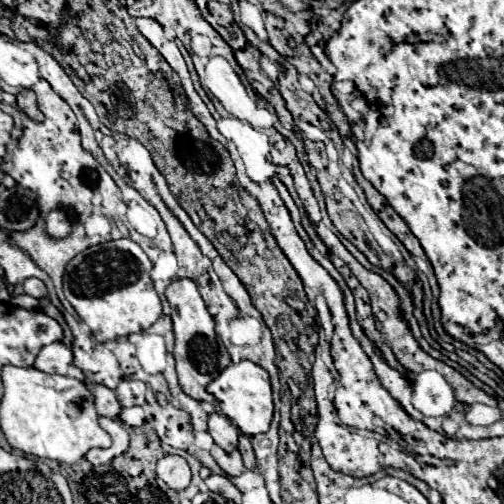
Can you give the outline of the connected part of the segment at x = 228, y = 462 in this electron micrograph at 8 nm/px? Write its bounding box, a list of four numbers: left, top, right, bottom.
[211,445,245,477]

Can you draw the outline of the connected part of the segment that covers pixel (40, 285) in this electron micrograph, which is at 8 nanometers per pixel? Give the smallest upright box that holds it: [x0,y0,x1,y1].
[23,279,47,299]

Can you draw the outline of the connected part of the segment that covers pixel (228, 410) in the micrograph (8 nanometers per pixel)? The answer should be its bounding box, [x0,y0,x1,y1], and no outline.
[207,361,273,437]

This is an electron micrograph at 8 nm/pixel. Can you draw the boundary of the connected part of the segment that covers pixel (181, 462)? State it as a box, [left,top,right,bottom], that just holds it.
[157,455,191,491]

